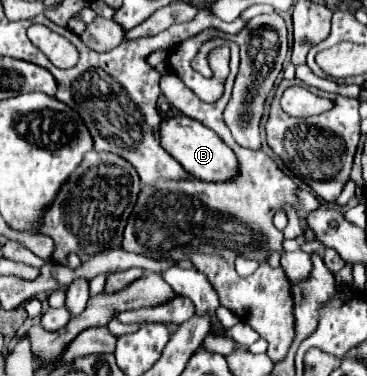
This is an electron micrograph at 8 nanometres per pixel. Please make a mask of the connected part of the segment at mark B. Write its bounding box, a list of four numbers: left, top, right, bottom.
[160,114,236,182]

